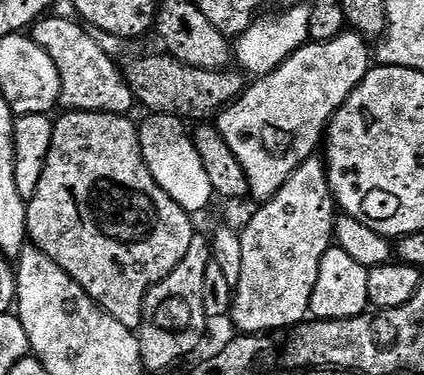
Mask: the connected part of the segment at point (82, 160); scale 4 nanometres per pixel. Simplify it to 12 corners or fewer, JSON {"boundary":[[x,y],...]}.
{"boundary":[[64,111],[28,238],[139,332],[193,216],[128,115]]}

